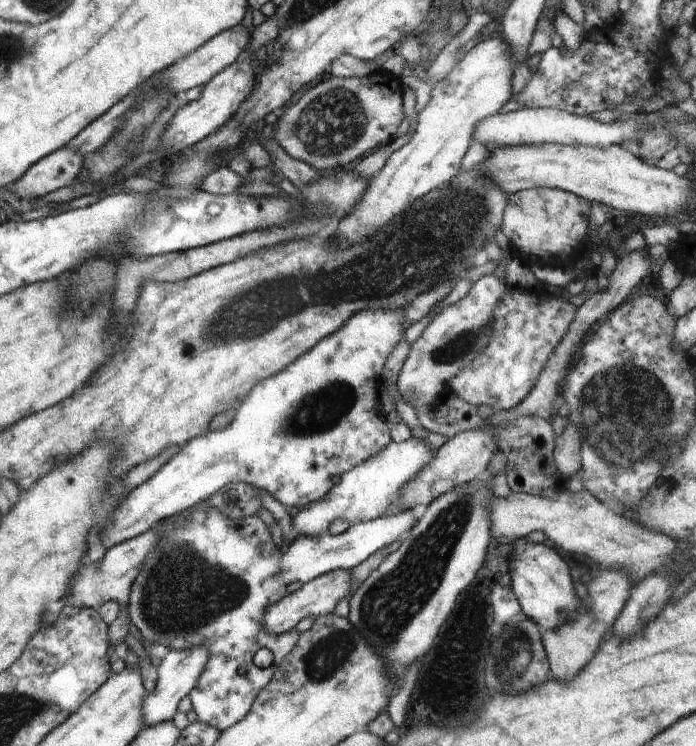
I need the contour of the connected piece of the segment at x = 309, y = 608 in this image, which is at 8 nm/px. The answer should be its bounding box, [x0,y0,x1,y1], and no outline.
[264,570,352,636]

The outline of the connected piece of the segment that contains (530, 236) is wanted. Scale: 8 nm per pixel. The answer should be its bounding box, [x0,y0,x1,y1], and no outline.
[500,188,591,262]

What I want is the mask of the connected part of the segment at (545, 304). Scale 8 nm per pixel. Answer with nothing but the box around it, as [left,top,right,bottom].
[449,288,576,413]

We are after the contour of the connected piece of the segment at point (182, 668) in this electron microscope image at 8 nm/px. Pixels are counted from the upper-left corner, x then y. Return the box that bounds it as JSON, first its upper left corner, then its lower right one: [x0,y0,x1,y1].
[142,646,208,729]

